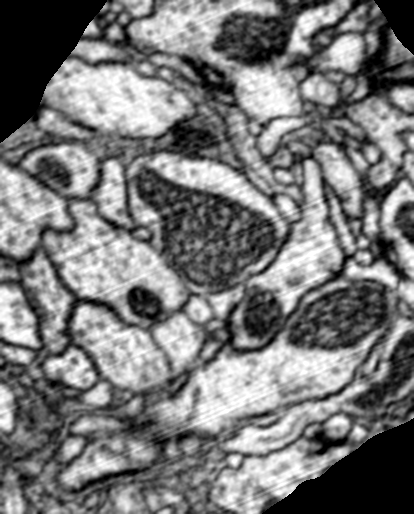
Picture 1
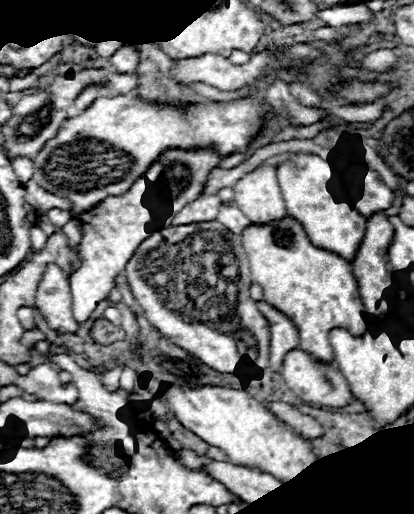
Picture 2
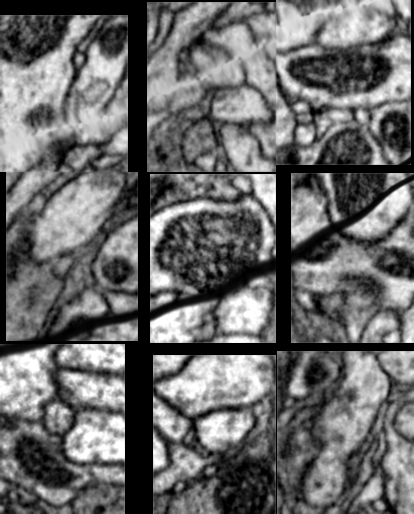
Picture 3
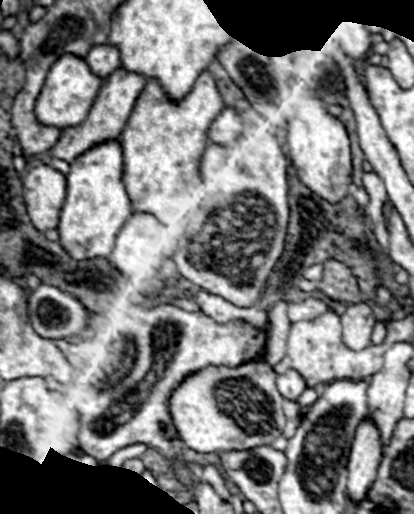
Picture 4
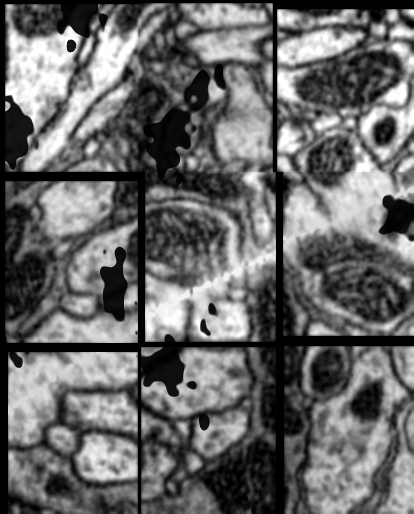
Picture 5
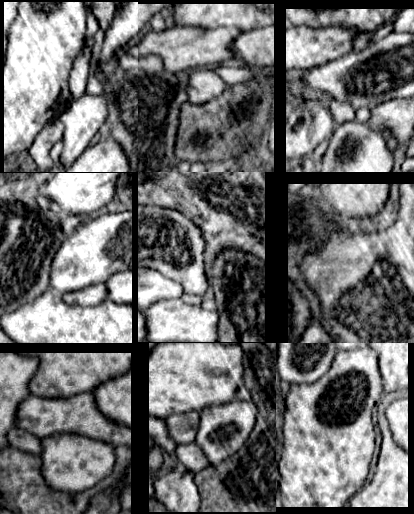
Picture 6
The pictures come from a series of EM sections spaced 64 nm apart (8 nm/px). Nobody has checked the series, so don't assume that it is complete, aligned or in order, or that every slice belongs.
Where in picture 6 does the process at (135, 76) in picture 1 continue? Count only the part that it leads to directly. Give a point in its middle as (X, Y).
(85, 184)

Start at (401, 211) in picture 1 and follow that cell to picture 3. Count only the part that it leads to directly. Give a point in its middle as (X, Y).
(365, 78)

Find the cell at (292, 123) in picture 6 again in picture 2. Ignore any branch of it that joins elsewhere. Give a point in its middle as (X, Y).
(58, 218)

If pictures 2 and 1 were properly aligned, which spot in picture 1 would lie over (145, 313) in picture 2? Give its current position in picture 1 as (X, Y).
(251, 186)

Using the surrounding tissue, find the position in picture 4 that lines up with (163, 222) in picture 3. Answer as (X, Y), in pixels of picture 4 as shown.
(279, 209)

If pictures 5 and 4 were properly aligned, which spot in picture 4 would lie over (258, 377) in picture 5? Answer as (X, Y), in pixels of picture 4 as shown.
(77, 255)

